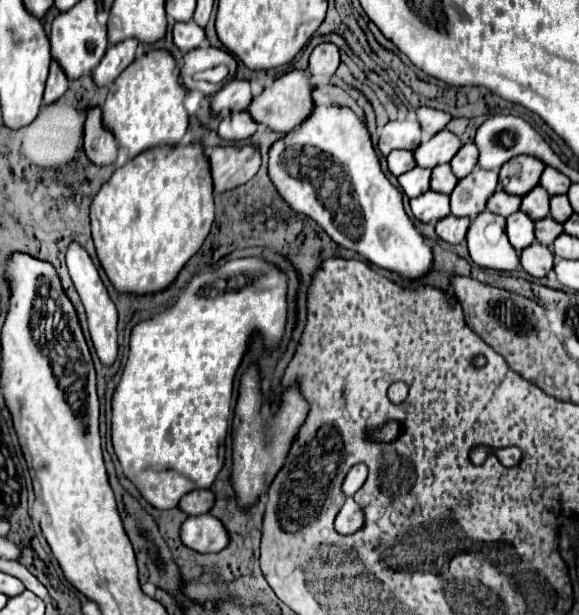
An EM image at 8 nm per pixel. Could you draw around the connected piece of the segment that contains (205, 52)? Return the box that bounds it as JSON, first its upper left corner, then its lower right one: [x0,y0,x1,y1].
[181,45,237,91]

